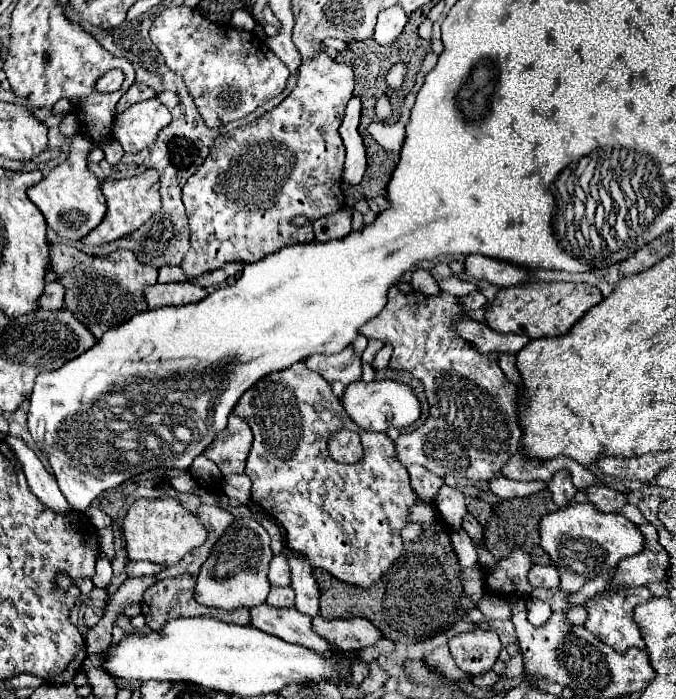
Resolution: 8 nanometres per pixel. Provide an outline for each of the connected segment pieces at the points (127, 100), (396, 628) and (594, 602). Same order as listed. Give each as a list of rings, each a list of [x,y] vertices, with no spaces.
[[[135,82],[135,84],[121,96],[121,100],[119,100],[119,104],[117,104],[117,114],[123,112],[123,110],[127,110],[129,106],[133,106],[133,104],[137,104],[137,102],[143,102],[143,100],[149,100],[149,98],[155,98],[155,92],[153,92],[149,86]]]
[[[441,518],[435,524],[423,526],[423,538],[415,544],[405,544],[405,556],[395,562],[389,574],[383,576],[371,588],[347,586],[327,574],[325,570],[315,570],[313,578],[321,590],[321,610],[319,614],[327,620],[349,618],[357,614],[379,628],[385,638],[395,642],[423,642],[439,632],[449,630],[455,622],[465,616],[463,606],[459,606],[461,582],[457,580],[459,560],[449,540],[449,530]]]
[[[621,586],[619,590],[613,590],[613,594],[597,594],[597,596],[589,598],[583,604],[587,608],[587,630],[591,630],[597,638],[601,638],[609,646],[613,646],[617,652],[625,652],[631,646],[645,650],[641,628],[635,626],[637,622],[633,620],[633,610],[635,610],[635,606],[647,602],[649,598],[651,598],[651,592],[645,586],[637,586],[637,588]]]

